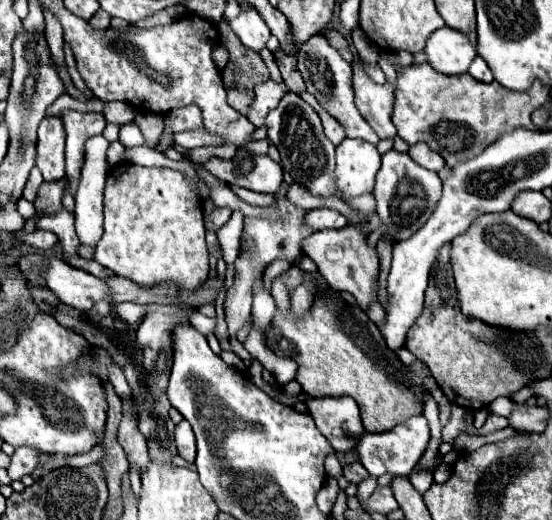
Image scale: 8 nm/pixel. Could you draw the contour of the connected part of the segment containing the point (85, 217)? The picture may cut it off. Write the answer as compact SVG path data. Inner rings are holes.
M104 136L88 138L84 144L84 164L82 164L82 176L80 176L80 186L76 192L76 210L74 210L74 198L64 192L62 204L68 208L68 212L74 212L76 216L76 232L82 244L96 246L100 236L102 236L102 192L104 192L104 182L108 174L108 162L106 162L106 150L108 150L108 140Z

